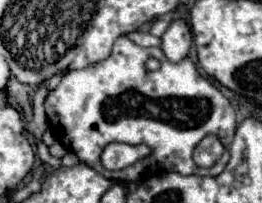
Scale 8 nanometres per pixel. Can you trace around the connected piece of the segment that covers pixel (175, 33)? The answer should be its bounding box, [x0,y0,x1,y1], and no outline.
[161,20,191,62]

